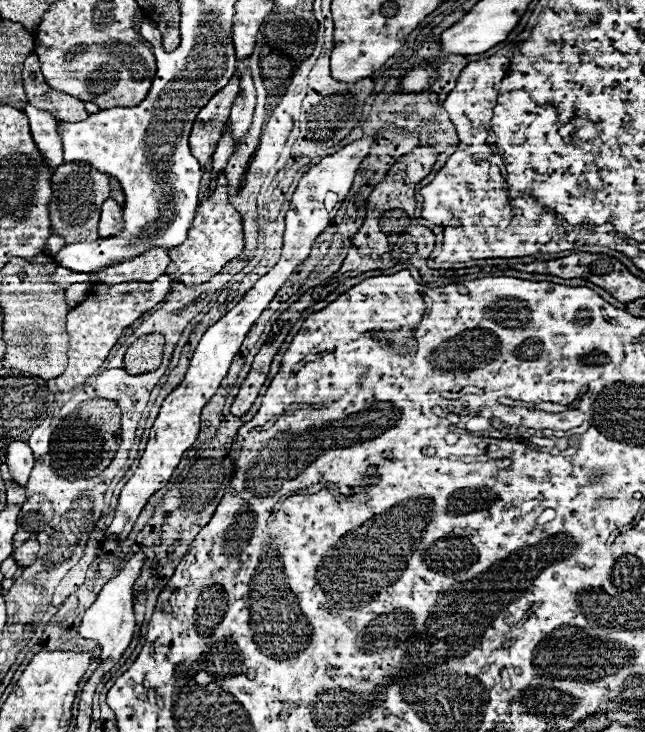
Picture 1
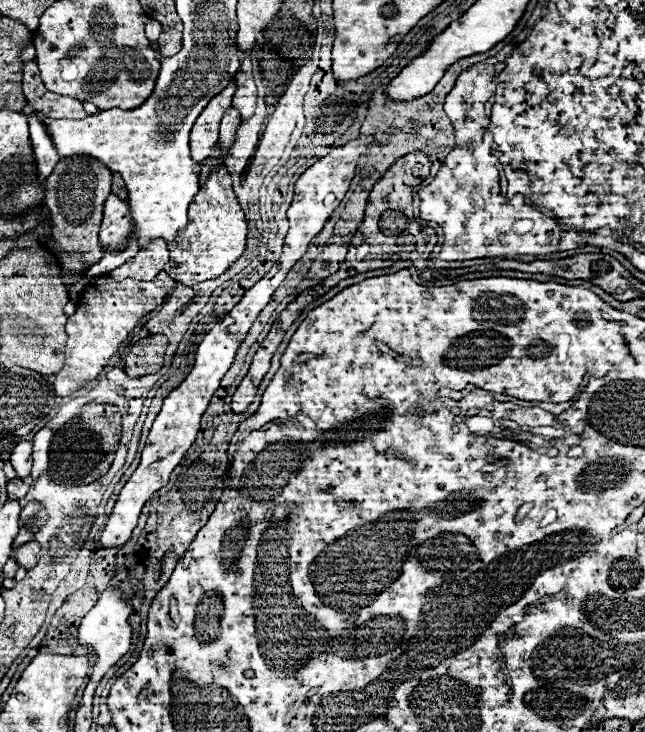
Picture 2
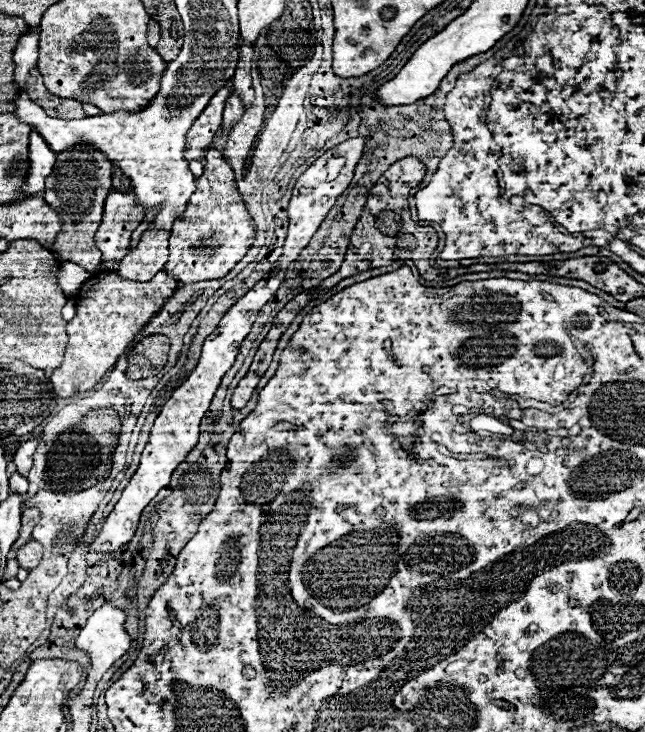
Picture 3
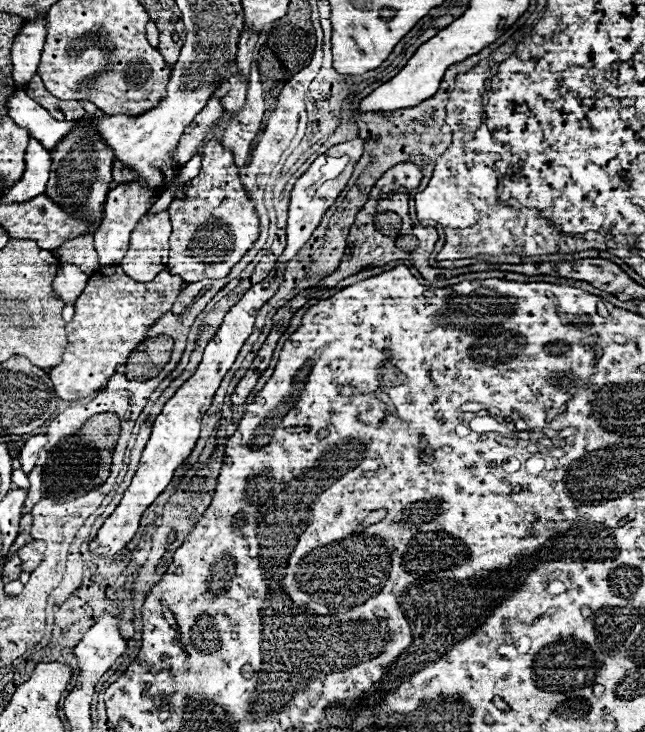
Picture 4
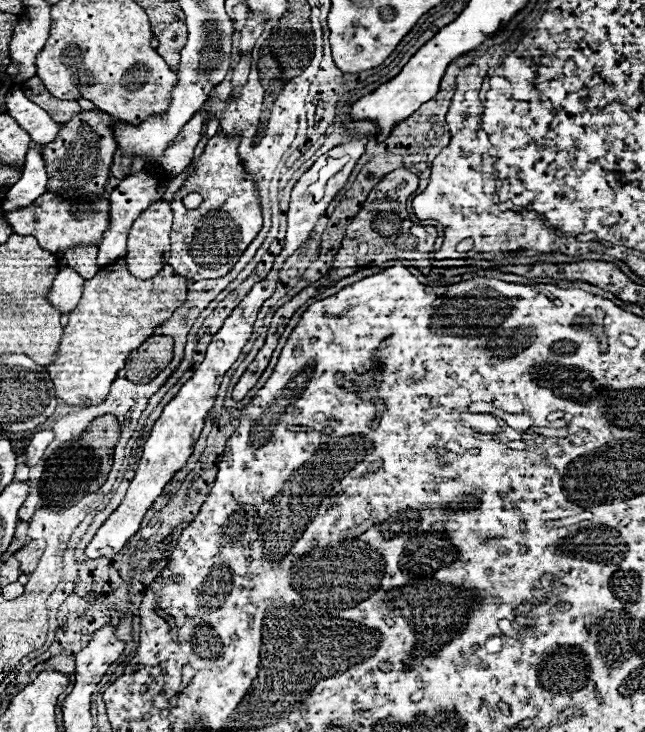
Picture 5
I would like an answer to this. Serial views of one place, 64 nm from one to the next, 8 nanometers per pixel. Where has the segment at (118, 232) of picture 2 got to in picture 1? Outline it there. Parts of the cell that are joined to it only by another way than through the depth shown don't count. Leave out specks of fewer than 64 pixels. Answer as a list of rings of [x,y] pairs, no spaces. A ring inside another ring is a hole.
[[[108,198],[102,204],[102,212],[100,212],[100,222],[98,222],[100,238],[114,236],[120,228],[122,228],[122,208],[116,204],[116,200]]]

